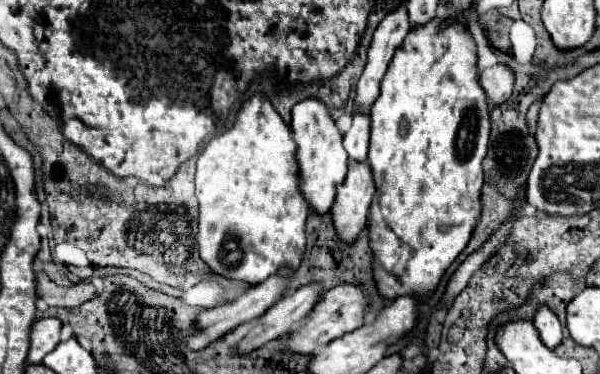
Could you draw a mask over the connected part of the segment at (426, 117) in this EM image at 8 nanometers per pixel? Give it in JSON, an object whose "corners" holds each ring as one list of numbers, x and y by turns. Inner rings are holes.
{"corners":[[435,18,429,24,419,26,419,28,411,30,407,34,405,42,397,48,397,52,395,52,395,56,393,56,389,68,387,68,387,74,385,74,383,84,381,84,381,96,377,98,377,102,371,108,371,144,369,144,367,164,371,168,377,194,373,196,373,204,371,204,367,222,369,222,369,238,371,238,369,242,371,242,371,250,373,250,373,276,375,276,373,280,377,284,379,294,387,302,393,302,399,296,413,296,417,300,423,300,423,298,431,296,437,290,445,270,455,262,455,258,469,244,469,238,471,238,477,222,481,220,481,188,483,188,481,162,483,162,483,158,487,154,487,142,489,142,489,130,491,130,489,102,487,102,485,92,481,90,479,80,477,80,477,46,475,46,469,30,461,28,457,24,441,30,439,22,441,22,441,18],[403,122,409,124,407,136,399,134,399,126]]}

